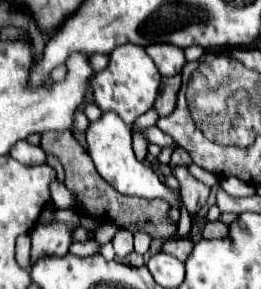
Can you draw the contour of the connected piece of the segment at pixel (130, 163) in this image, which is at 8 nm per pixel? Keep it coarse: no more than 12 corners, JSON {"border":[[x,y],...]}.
{"border":[[116,112],[86,130],[98,174],[124,196],[170,190],[136,160],[132,130]]}

